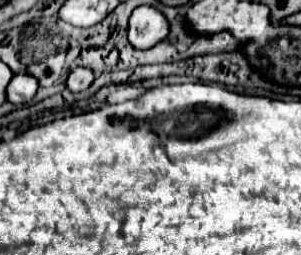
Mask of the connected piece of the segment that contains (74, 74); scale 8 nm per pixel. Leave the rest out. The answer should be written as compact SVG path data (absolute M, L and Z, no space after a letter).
M78 66L78 68L74 68L74 70L70 72L70 76L68 76L68 80L66 80L66 86L68 86L68 90L72 90L72 92L82 92L82 90L86 90L86 88L92 84L92 80L94 80L94 72L92 72L90 68Z

